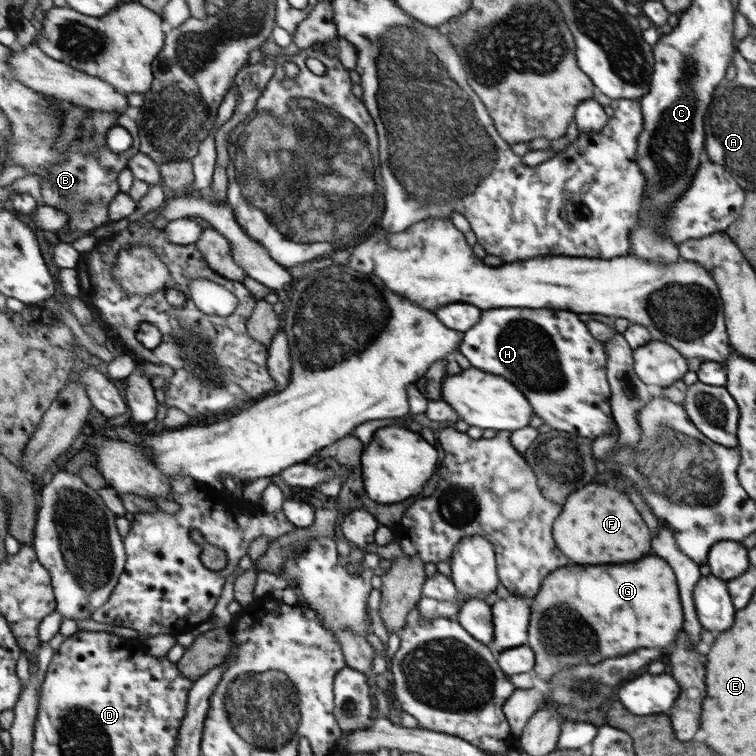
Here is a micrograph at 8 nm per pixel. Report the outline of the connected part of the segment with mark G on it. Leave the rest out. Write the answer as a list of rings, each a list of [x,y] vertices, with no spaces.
[[[646,556],[638,564],[558,568],[533,597],[527,644],[536,653],[532,674],[539,683],[550,681],[560,664],[596,664],[636,648],[664,648],[684,626],[674,572],[658,556]]]

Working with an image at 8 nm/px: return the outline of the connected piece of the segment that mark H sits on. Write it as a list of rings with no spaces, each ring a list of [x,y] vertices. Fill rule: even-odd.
[[[558,308],[490,309],[482,312],[476,326],[465,332],[460,351],[472,367],[513,381],[529,398],[538,418],[542,418],[552,429],[586,436],[588,440],[614,432],[612,428],[617,423],[613,417],[613,391],[608,381],[608,351],[605,344],[589,331],[588,324],[578,317],[578,313]]]

